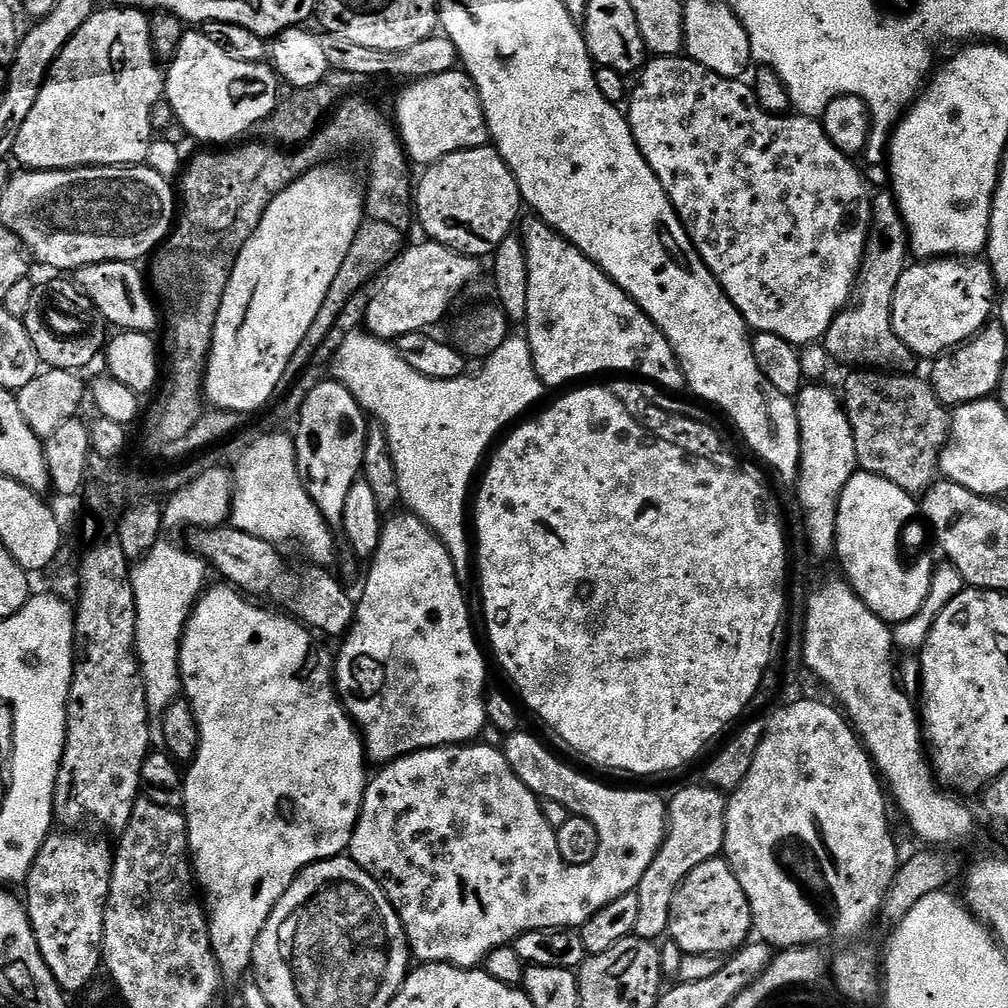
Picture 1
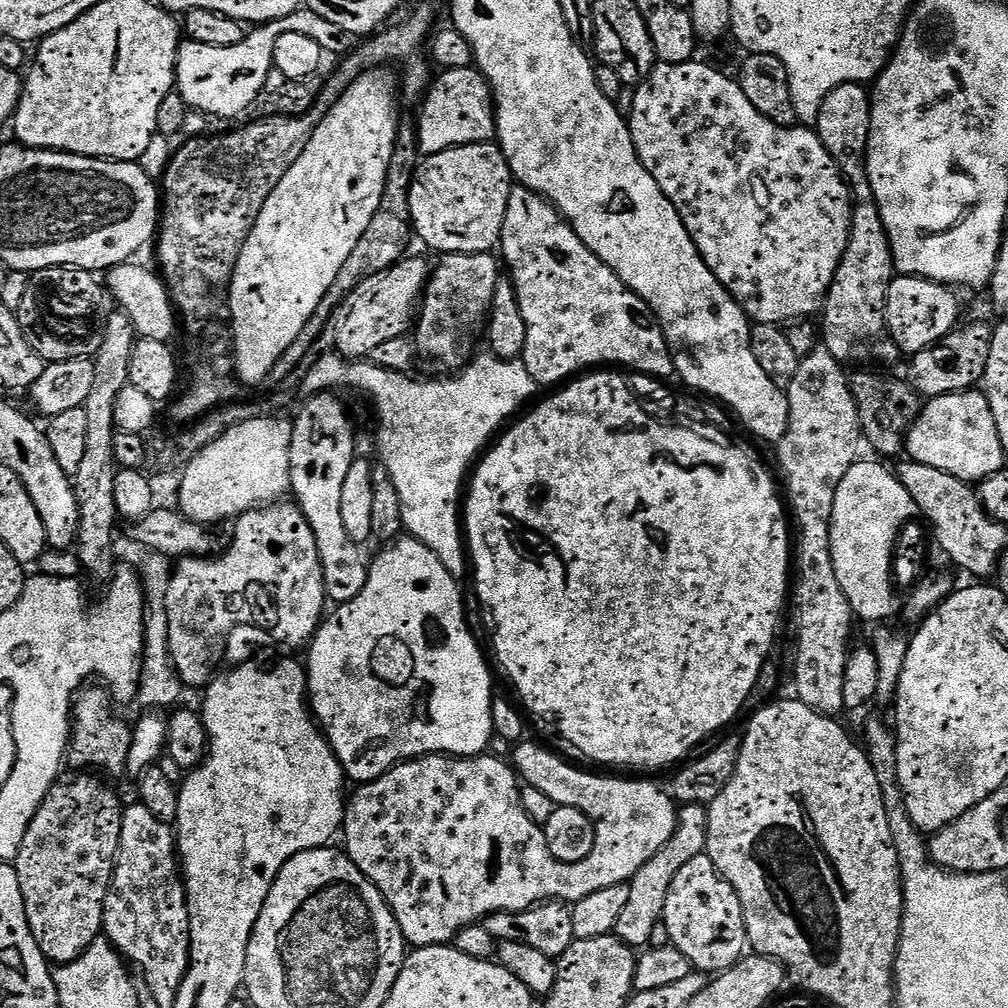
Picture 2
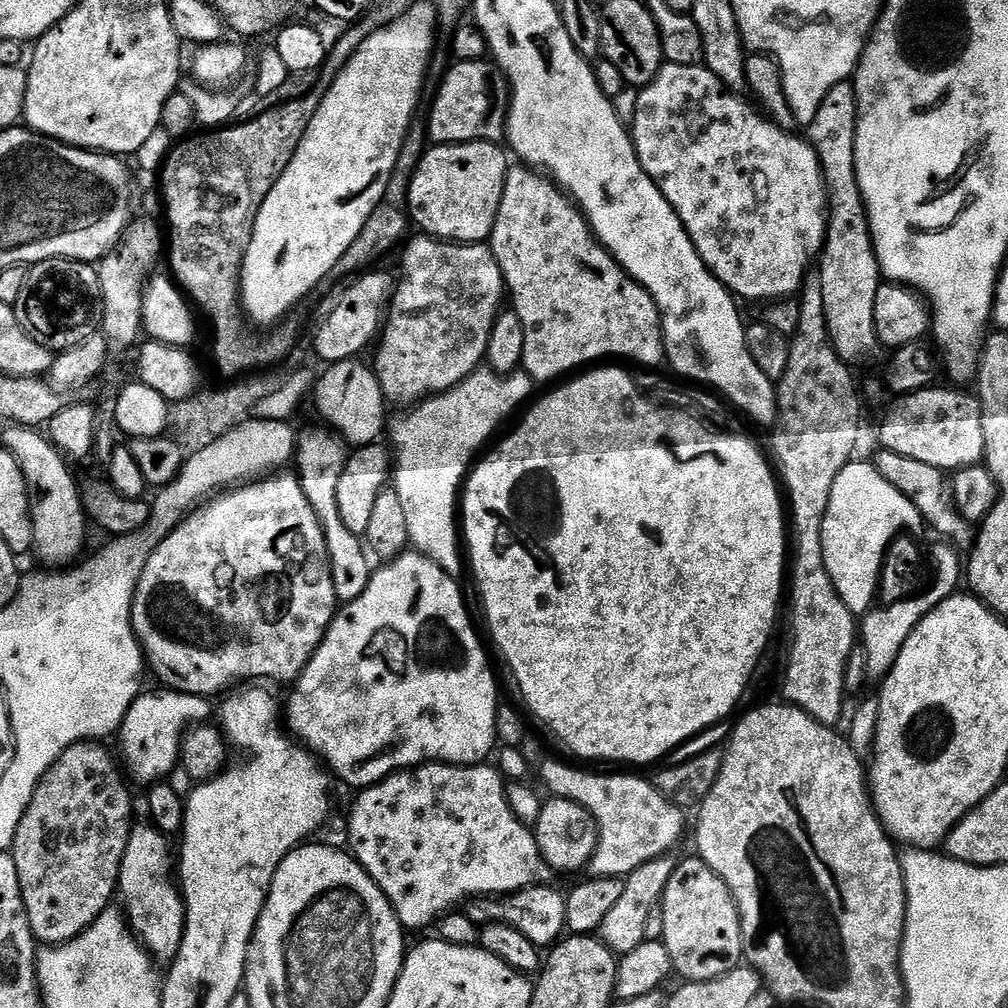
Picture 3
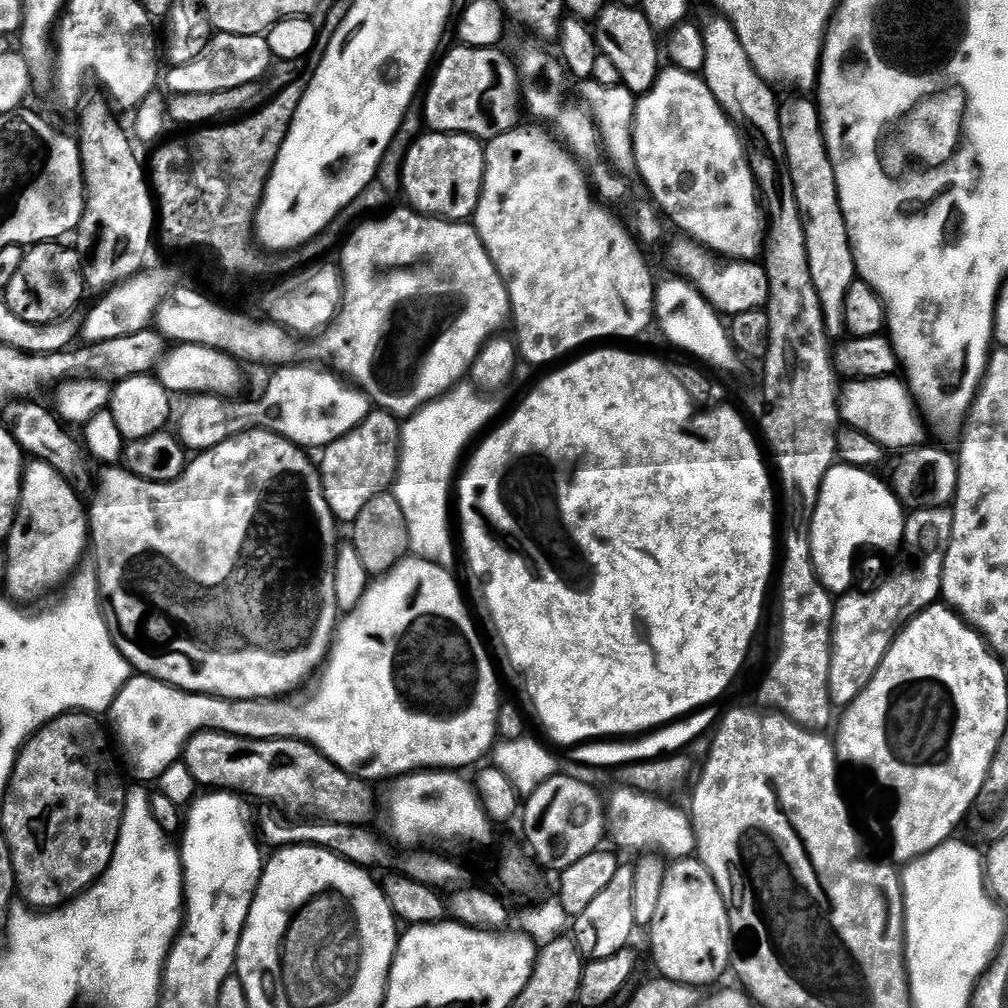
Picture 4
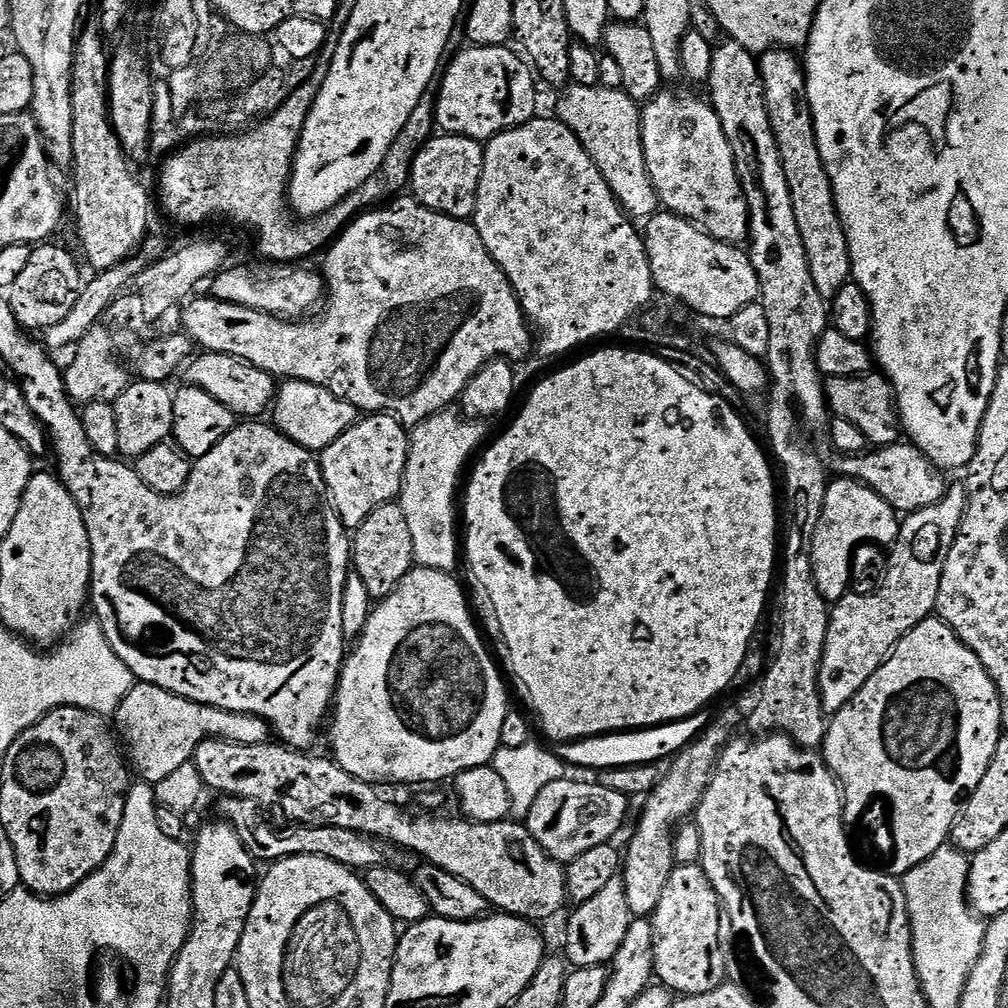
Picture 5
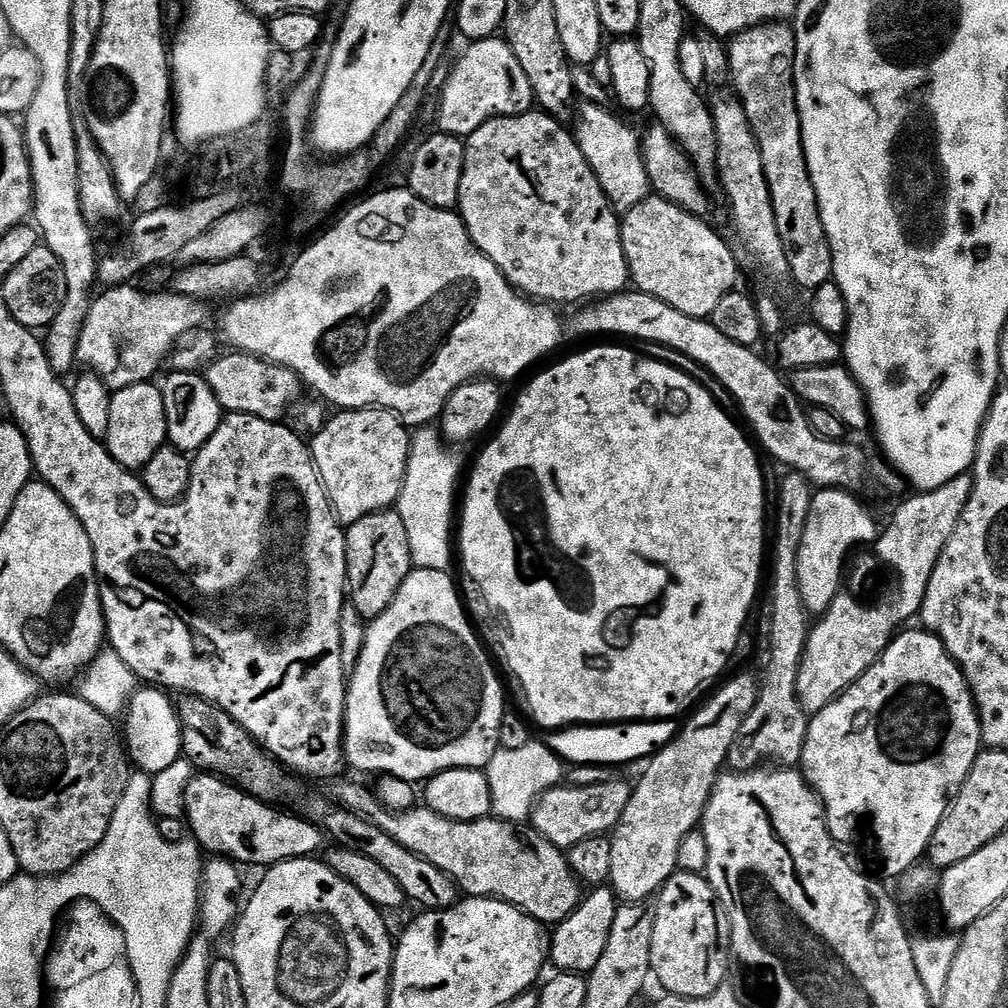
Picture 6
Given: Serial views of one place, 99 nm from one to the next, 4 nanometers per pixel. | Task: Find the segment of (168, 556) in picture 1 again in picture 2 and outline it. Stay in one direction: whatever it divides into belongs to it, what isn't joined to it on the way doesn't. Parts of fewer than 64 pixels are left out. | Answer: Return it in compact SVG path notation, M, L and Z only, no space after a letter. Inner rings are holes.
M118 536L113 540L112 556L115 561L139 570L148 609L144 628L143 668L139 680L137 701L146 707L144 708L146 710L164 710L160 708L175 707L176 705L174 704L179 700L182 691L184 691L184 685L172 666L168 646L168 623L164 619L161 610L166 586L169 584L171 576L171 561L169 557L153 553L148 547L142 546L141 543L127 536Z

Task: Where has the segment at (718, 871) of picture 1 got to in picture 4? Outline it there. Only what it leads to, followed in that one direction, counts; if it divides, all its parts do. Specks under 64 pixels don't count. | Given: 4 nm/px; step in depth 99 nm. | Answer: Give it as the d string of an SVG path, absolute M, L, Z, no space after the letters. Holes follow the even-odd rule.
M685 858L667 865L662 882L662 898L658 898L658 914L650 925L652 932L652 960L661 977L678 984L712 984L725 971L729 971L734 955L732 927L728 917L728 904L722 898L710 870L698 858Z

